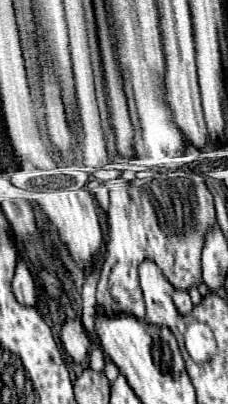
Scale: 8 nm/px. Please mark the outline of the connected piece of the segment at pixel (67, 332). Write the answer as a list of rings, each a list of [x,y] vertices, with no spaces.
[[[65,319],[61,329],[61,343],[75,363],[83,363],[89,351],[89,337],[79,319]]]

